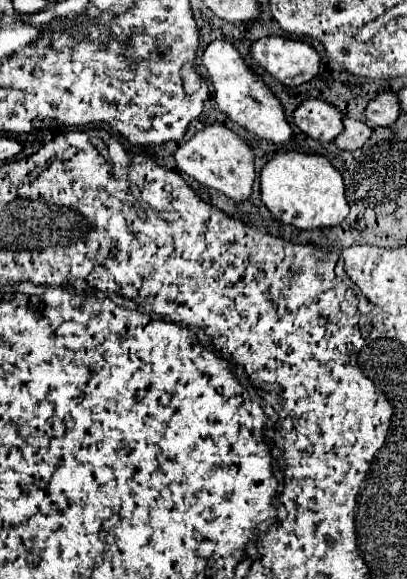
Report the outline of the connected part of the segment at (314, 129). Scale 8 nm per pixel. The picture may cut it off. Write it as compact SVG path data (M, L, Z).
M307 99L295 111L295 125L313 139L333 141L343 131L343 113L323 99Z

